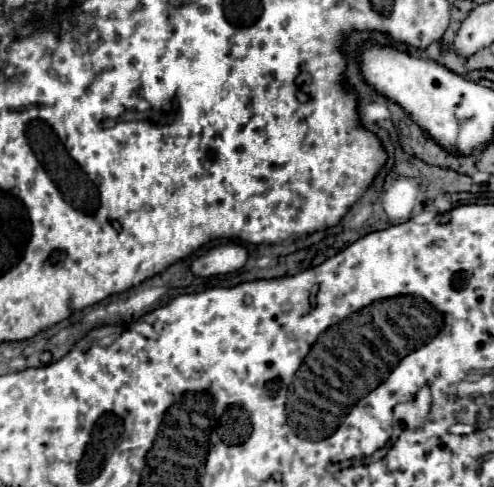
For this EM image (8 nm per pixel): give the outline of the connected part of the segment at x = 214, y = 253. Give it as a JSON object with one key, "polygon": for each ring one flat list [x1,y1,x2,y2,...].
{"polygon":[[224,243,208,249,204,255,196,257,190,265,196,277,210,277,210,275,224,275,240,269,246,263,246,247,242,243]]}

